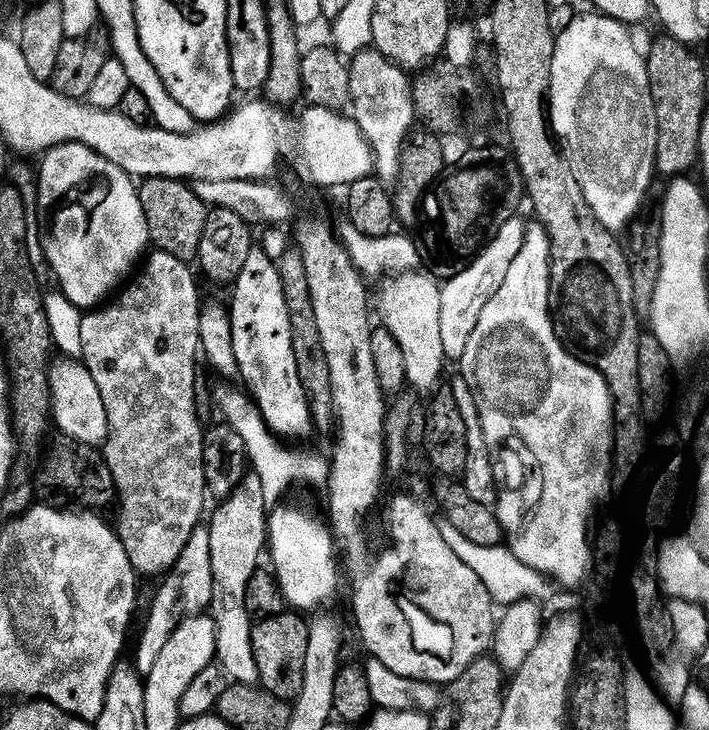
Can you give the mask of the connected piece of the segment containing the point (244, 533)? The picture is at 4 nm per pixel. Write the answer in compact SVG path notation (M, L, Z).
M249 470L245 472L244 476L238 482L238 486L234 486L234 490L231 492L225 500L219 501L215 505L216 509L212 512L212 521L206 524L208 533L210 534L210 566L212 567L212 602L210 605L210 613L212 612L212 624L216 627L216 634L214 633L214 641L216 643L215 659L218 661L221 669L226 673L229 681L238 684L256 684L258 681L258 666L254 666L254 650L252 649L252 626L253 621L248 615L246 610L246 582L250 582L250 574L254 574L254 570L261 567L262 560L260 555L264 556L266 552L266 541L268 538L268 514L270 511L270 504L262 496L262 483L261 479L256 472Z

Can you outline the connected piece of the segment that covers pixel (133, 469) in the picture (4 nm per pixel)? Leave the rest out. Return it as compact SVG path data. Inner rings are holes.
M159 250L147 253L143 261L144 269L135 273L136 281L117 298L113 304L105 303L91 310L85 311L81 318L81 357L82 363L88 367L90 378L94 378L94 386L98 386L98 394L102 394L102 406L106 410L108 423L108 436L102 445L102 457L113 475L115 499L120 504L120 521L115 521L116 535L120 537L122 546L126 550L126 558L130 558L130 566L141 577L156 576L167 573L174 566L178 554L182 554L182 546L186 546L186 538L201 523L200 515L204 512L206 501L206 485L204 482L204 428L200 424L200 416L196 413L196 352L201 351L200 346L200 309L202 299L196 289L196 280L192 277L189 265L185 261L174 258L174 254L166 254Z

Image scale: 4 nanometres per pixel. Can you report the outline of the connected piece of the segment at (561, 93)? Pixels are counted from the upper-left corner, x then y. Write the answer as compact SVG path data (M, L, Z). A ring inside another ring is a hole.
M587 10L576 14L564 30L556 34L554 58L550 62L550 86L546 107L550 131L564 153L566 162L582 186L590 210L609 232L627 229L632 217L645 203L648 183L656 166L658 122L654 118L654 98L650 94L645 57L636 49L627 27L603 12Z

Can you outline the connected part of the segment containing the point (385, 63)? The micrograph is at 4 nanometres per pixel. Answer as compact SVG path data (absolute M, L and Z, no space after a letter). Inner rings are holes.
M358 52L348 64L348 99L350 115L372 150L375 175L384 182L395 181L400 172L400 152L414 128L409 73L387 60L381 52Z

